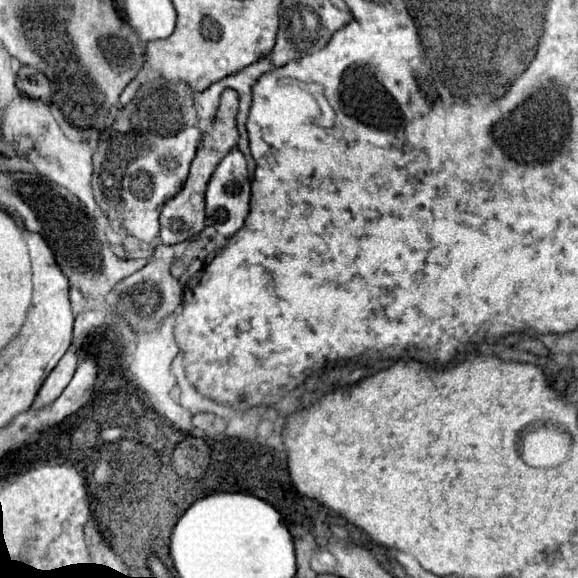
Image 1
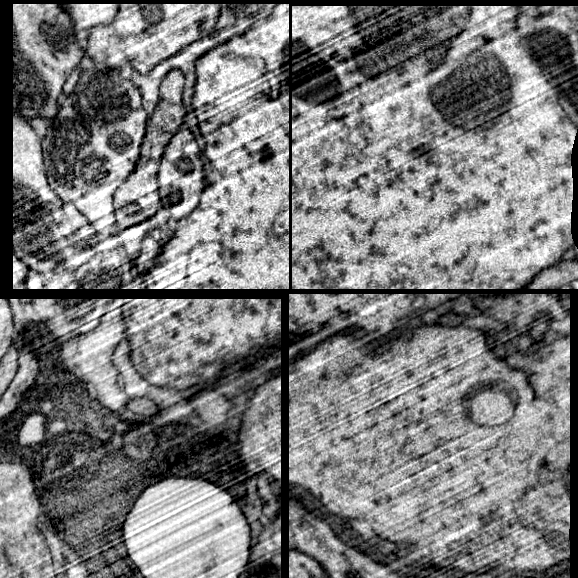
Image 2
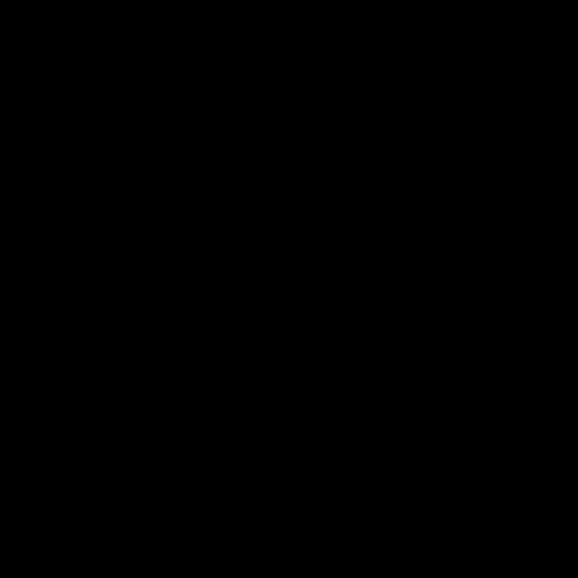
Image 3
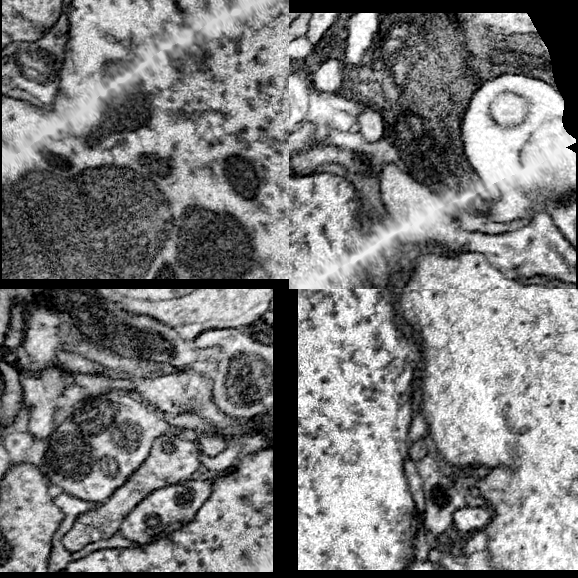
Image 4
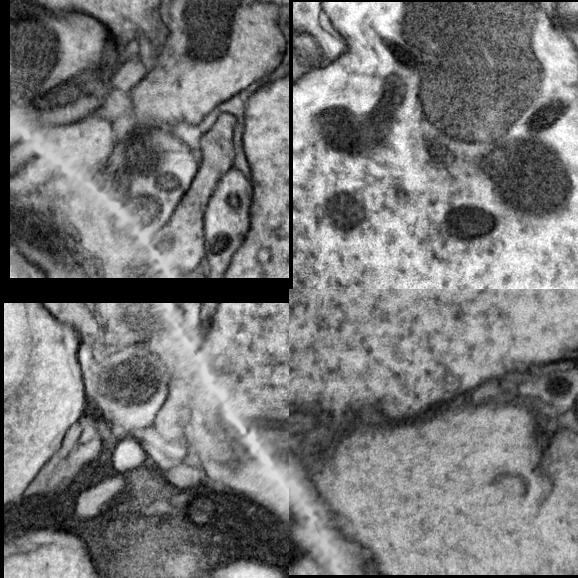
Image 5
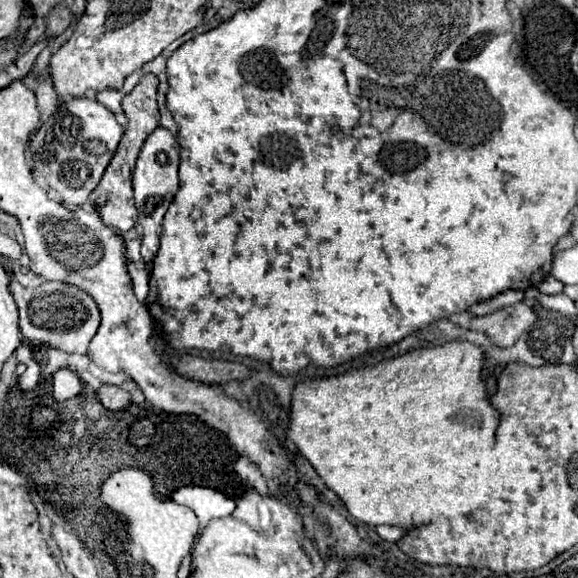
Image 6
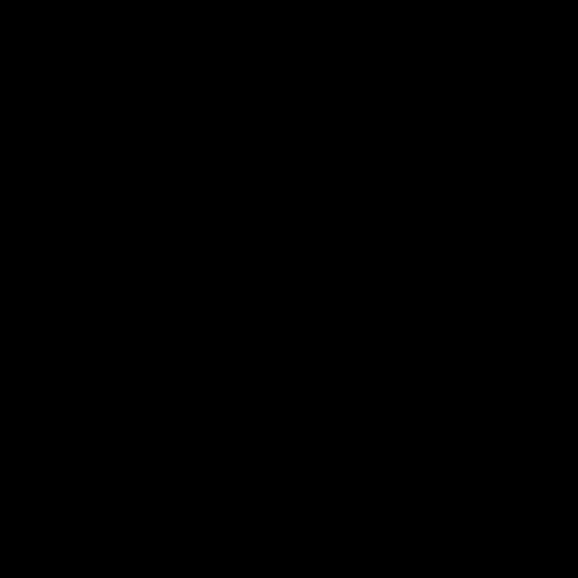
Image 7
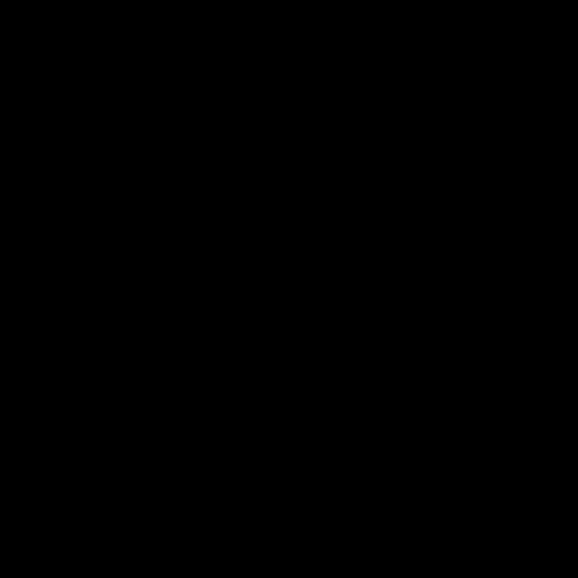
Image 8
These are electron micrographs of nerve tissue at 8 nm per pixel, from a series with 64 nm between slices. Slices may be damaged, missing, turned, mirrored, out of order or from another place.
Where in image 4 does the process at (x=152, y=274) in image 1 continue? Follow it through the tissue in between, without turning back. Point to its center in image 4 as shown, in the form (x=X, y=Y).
(x=252, y=376)

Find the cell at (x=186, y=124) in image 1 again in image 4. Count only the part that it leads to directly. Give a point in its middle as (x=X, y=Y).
(x=106, y=440)

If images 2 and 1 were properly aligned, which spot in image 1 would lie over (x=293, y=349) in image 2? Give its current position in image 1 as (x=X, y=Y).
(x=350, y=376)

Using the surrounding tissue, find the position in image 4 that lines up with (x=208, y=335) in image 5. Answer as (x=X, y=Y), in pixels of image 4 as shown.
(x=245, y=469)

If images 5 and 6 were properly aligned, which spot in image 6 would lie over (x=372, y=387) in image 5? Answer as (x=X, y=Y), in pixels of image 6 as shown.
(x=323, y=329)

